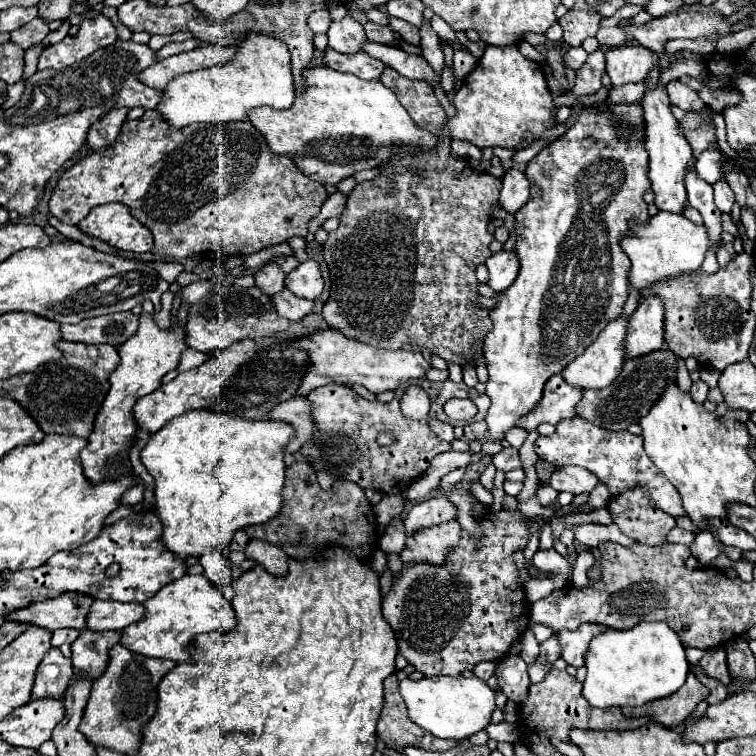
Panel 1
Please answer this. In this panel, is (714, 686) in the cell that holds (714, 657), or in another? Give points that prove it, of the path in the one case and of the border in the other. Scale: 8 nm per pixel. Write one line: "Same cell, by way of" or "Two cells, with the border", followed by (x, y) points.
Two cells, with the border (695, 668), (701, 669), (702, 673), (705, 673), (707, 676), (710, 676), (711, 678), (718, 680), (721, 684), (724, 684), (726, 687), (730, 688)

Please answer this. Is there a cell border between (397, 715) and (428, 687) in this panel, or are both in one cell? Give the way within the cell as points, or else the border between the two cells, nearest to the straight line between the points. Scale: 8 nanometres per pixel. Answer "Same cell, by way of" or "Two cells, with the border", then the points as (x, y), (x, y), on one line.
Two cells, with the border (400, 682), (400, 693), (407, 705), (410, 721), (415, 722), (415, 724), (430, 732), (434, 737), (459, 741)

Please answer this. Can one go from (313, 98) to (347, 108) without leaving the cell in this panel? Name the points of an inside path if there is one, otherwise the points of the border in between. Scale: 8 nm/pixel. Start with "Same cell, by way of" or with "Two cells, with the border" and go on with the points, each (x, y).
Same cell, by way of (331, 98)

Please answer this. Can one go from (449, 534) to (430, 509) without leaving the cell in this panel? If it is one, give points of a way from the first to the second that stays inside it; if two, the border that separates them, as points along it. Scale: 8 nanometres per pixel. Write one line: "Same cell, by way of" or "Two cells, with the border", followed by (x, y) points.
Two cells, with the border (407, 538), (416, 534), (419, 530), (457, 519)

